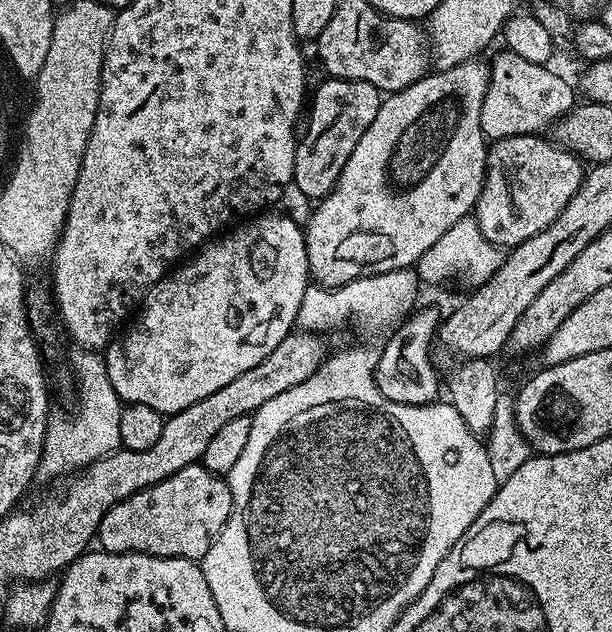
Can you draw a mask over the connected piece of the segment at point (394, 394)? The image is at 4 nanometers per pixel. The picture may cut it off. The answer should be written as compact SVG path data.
M415 309L403 322L399 323L391 331L392 335L388 338L388 343L380 350L380 359L376 365L376 383L380 389L381 399L385 403L395 404L397 407L405 406L426 406L431 407L432 401L439 394L442 394L442 378L436 375L436 366L432 363L432 358L428 355L428 349L433 349L434 335L438 329L438 317L432 310Z

